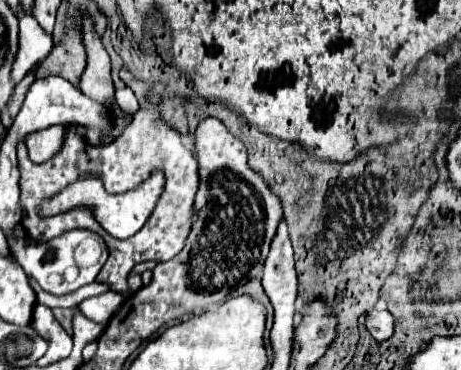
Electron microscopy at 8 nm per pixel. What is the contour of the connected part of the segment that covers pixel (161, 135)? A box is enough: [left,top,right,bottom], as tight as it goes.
[17,108,197,296]

